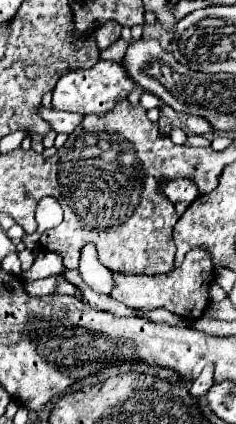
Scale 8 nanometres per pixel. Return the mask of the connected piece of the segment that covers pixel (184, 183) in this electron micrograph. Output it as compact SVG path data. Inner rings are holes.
M188 178L166 181L166 183L162 185L162 191L164 191L164 195L168 195L168 199L170 199L172 203L184 201L186 205L190 205L190 203L198 197L198 187L196 187L196 183Z

